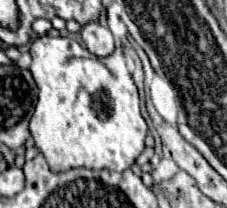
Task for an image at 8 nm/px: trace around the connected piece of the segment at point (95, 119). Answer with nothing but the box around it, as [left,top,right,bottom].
[29,31,147,173]

